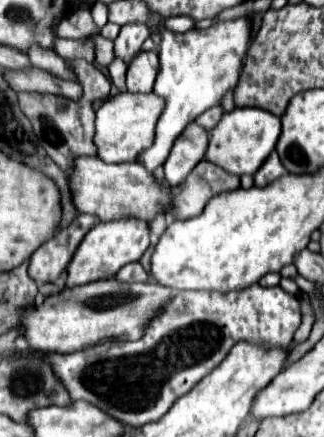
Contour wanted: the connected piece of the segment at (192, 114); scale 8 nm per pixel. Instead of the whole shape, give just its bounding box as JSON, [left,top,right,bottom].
[140,18,252,172]

